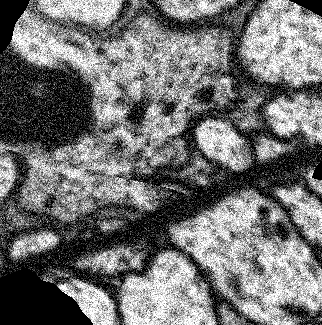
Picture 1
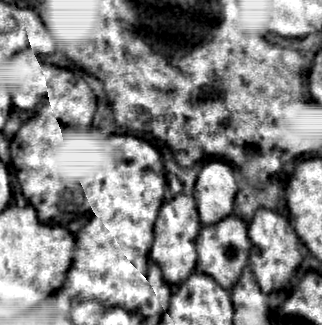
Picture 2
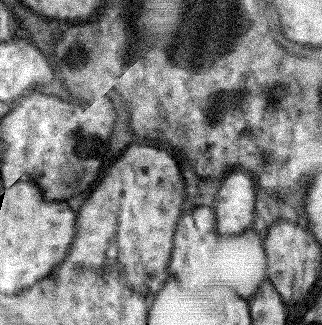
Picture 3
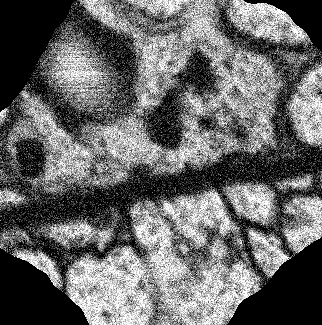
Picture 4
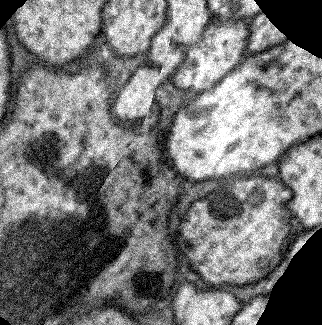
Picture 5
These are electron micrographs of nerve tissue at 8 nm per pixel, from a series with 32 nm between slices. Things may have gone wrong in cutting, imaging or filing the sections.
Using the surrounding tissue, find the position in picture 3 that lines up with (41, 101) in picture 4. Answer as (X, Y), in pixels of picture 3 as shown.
(120, 28)

